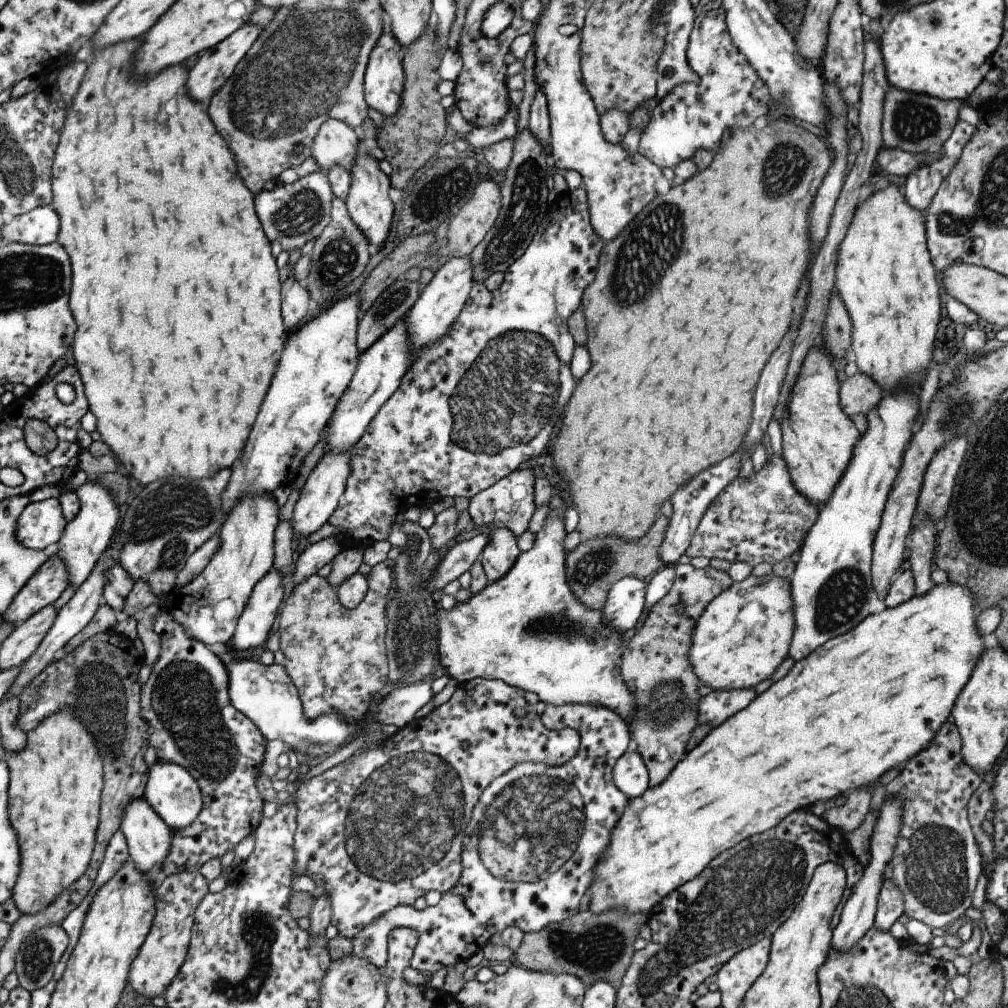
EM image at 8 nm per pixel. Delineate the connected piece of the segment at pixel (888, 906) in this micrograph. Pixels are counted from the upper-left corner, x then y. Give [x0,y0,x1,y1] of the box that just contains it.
[873,879,904,931]

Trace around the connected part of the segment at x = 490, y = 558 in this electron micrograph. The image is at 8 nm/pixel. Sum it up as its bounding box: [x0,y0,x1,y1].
[481,527,520,583]

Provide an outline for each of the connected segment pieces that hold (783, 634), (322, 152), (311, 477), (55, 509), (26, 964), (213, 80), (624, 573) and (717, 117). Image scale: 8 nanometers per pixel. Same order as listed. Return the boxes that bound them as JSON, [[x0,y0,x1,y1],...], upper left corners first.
[[685,574,793,690],[309,117,358,172],[289,449,350,537],[14,499,66,550],[12,926,68,993],[187,22,259,102],[565,516,668,610],[636,6,770,169]]

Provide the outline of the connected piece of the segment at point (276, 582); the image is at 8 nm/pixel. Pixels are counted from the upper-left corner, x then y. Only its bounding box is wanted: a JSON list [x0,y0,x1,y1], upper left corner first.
[229,567,283,657]

